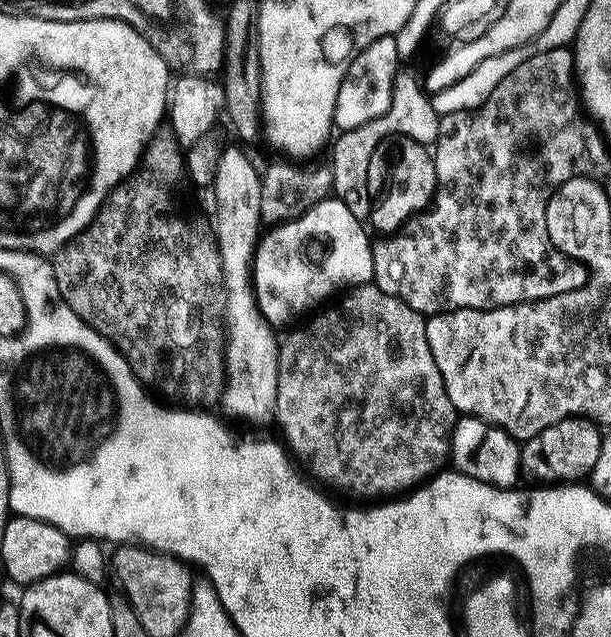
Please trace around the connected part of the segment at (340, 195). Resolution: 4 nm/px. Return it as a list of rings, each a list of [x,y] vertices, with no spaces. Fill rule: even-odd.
[[[400,72],[394,77],[394,91],[386,114],[376,120],[364,124],[355,130],[343,130],[333,139],[334,151],[330,154],[330,178],[333,197],[352,212],[352,216],[365,219],[370,213],[372,198],[366,195],[366,173],[370,170],[370,157],[374,149],[381,144],[382,138],[389,134],[398,134],[415,138],[423,144],[433,144],[438,140],[438,120],[440,115],[435,112],[430,103],[431,95],[424,89],[423,83],[418,82],[412,75]]]

